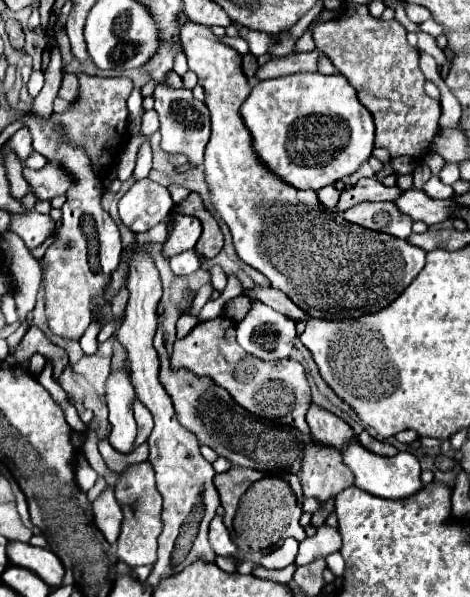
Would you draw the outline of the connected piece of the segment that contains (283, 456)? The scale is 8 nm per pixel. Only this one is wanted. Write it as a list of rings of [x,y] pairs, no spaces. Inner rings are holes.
[[[162,331],[154,337],[154,349],[160,355],[160,381],[168,395],[172,397],[176,417],[180,425],[192,431],[200,445],[212,447],[220,457],[226,457],[236,467],[248,467],[264,473],[298,473],[300,461],[304,455],[304,439],[300,437],[298,429],[290,425],[272,423],[268,419],[260,419],[240,407],[232,395],[216,385],[210,377],[198,377],[188,369],[172,369],[170,355],[162,343]]]

